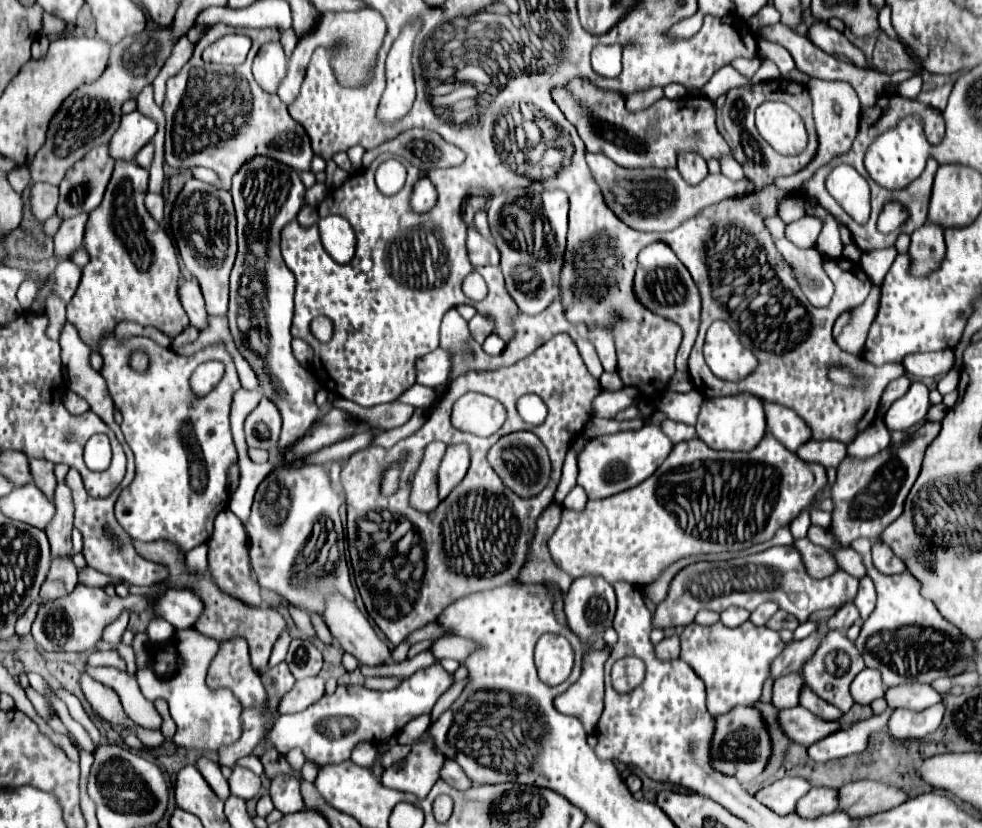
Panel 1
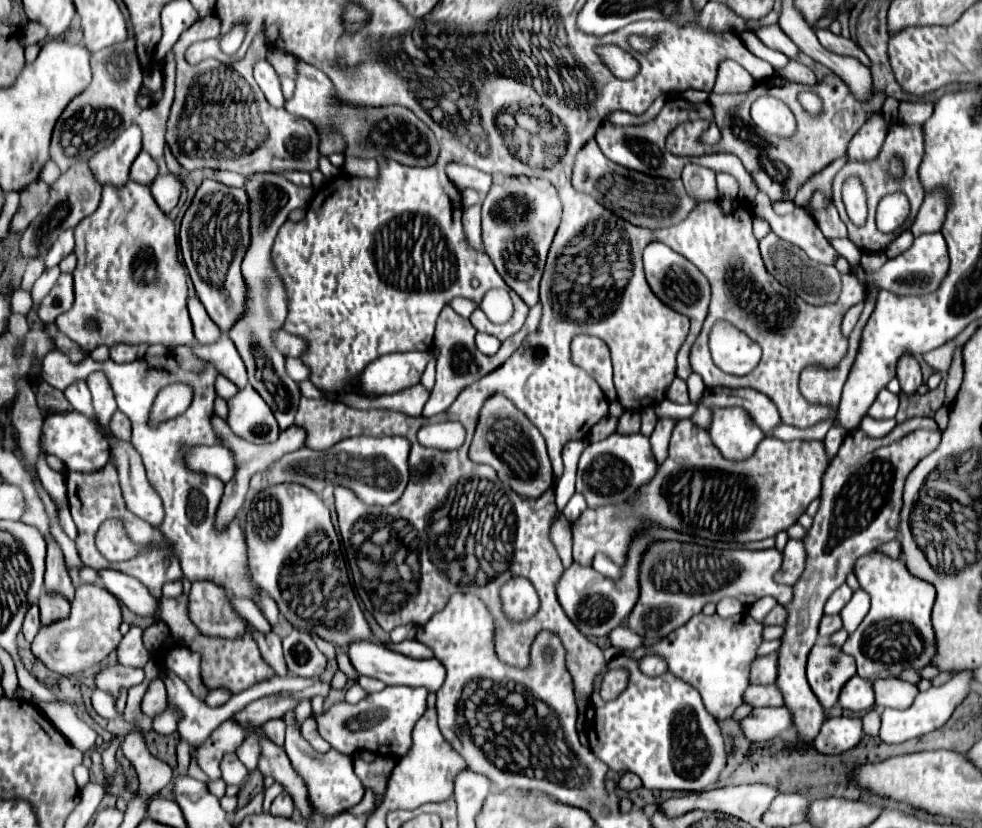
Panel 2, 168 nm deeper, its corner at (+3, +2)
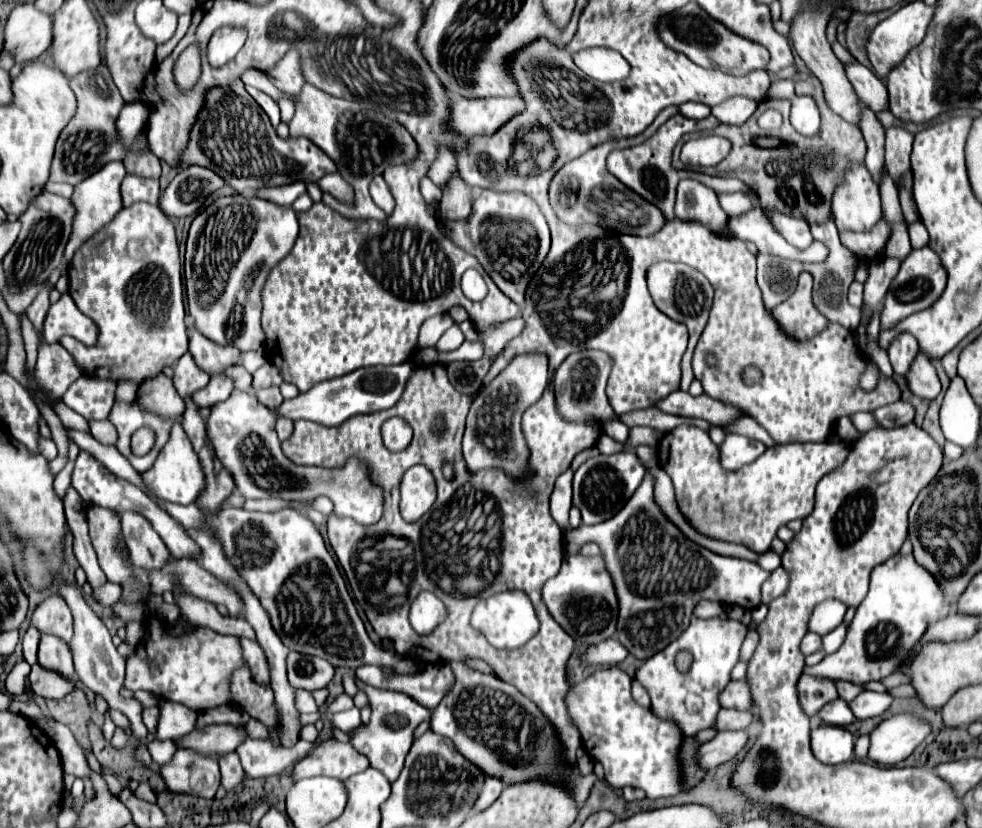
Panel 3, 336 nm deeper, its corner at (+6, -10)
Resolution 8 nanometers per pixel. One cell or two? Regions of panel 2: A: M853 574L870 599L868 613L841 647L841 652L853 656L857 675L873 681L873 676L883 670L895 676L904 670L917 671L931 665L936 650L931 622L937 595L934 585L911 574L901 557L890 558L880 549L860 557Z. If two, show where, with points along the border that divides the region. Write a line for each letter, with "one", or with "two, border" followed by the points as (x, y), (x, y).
A: one

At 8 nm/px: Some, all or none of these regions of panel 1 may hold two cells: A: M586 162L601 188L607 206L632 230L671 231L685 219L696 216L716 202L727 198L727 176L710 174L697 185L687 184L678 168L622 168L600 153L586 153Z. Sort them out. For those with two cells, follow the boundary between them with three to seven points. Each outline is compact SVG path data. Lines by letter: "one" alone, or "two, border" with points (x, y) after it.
A: one

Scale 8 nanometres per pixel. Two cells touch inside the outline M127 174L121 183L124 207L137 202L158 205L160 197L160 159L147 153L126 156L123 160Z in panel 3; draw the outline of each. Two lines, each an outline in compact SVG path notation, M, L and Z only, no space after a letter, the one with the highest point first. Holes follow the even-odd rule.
M137 153L126 156L123 160L127 173L148 176L153 179L159 179L161 175L160 159L147 153Z
M127 173L120 189L124 207L137 202L158 205L160 197L159 183L159 179Z

